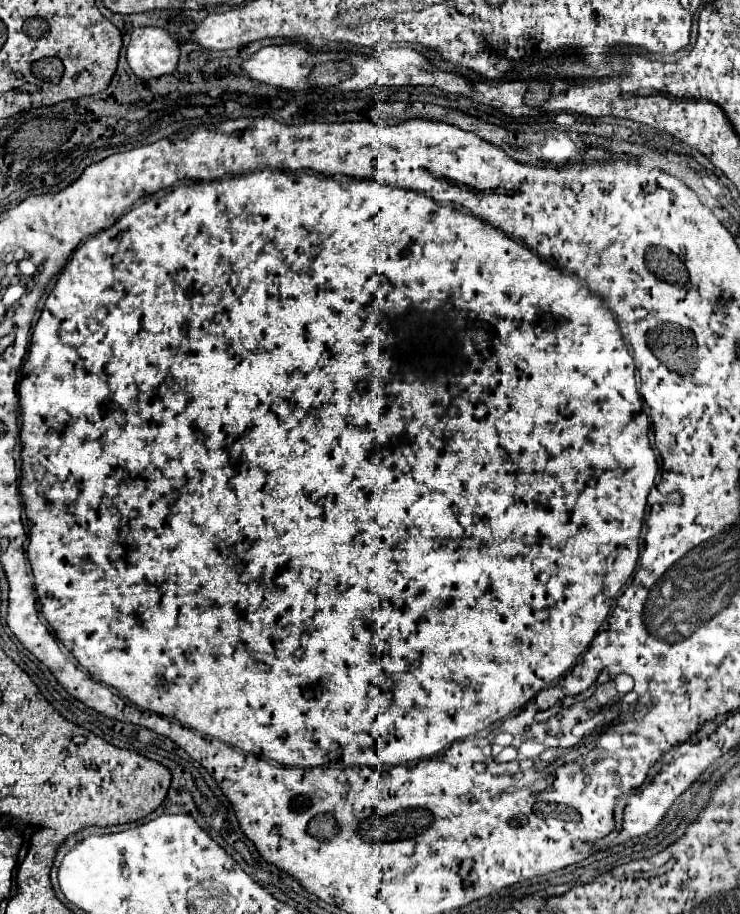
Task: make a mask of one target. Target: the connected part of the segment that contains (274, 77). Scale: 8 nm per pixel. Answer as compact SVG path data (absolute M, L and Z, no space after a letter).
M297 43L269 45L269 47L263 47L261 51L257 51L255 55L247 57L245 63L243 63L243 69L255 81L261 81L261 83L267 83L267 85L273 85L273 87L281 87L281 89L299 91L299 89L309 89L309 79L307 77L313 69L317 57L319 55L313 55L311 51L303 49Z

